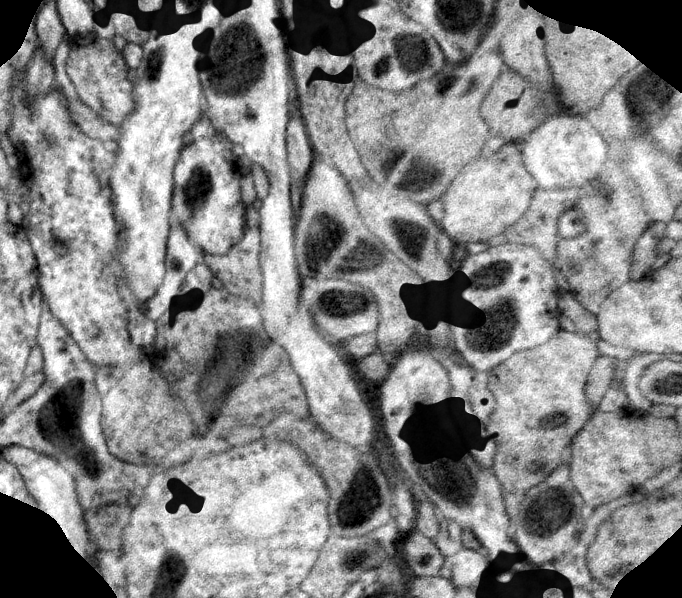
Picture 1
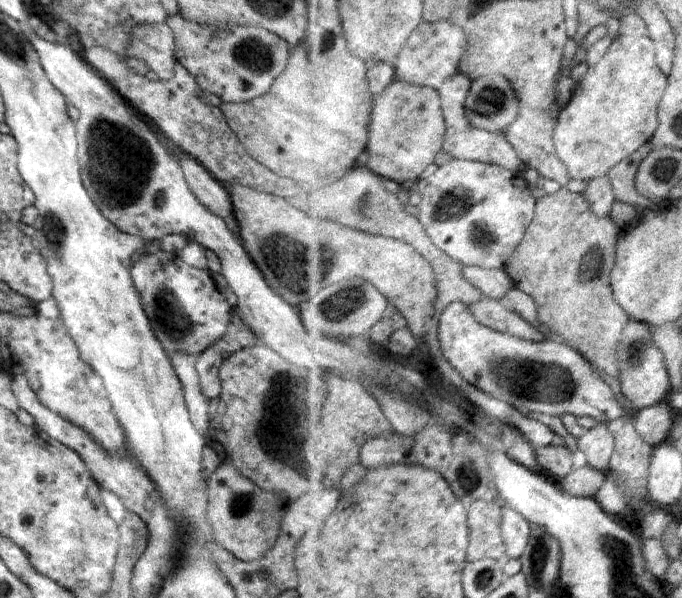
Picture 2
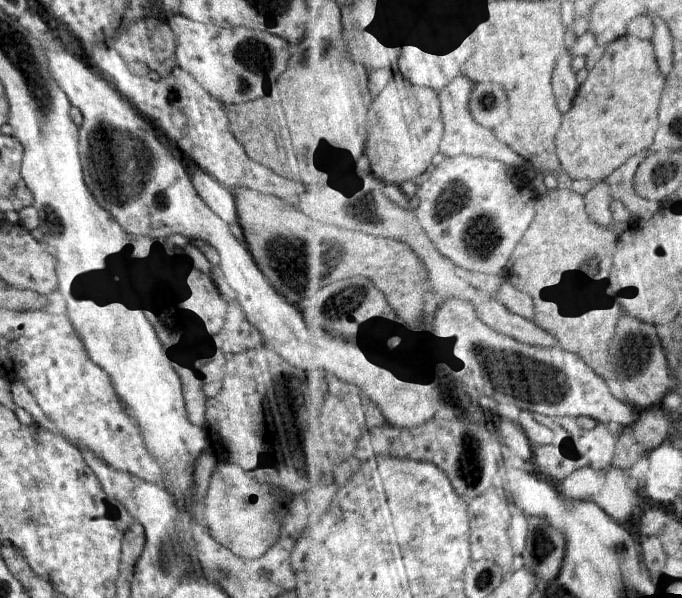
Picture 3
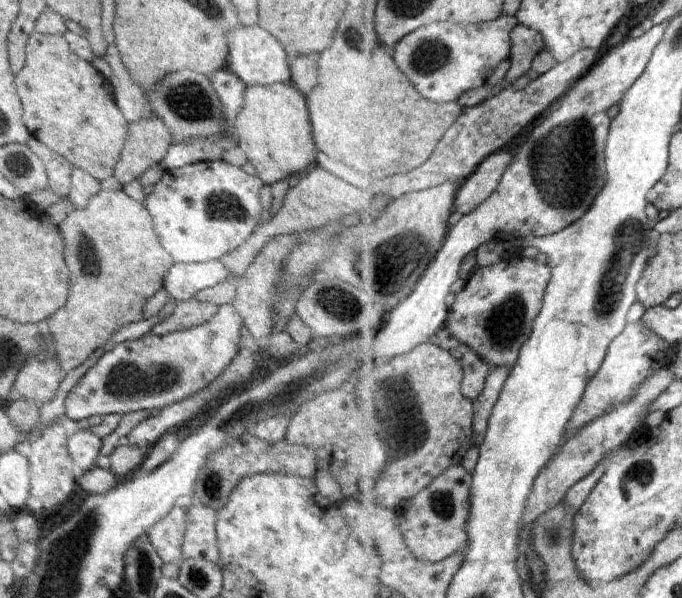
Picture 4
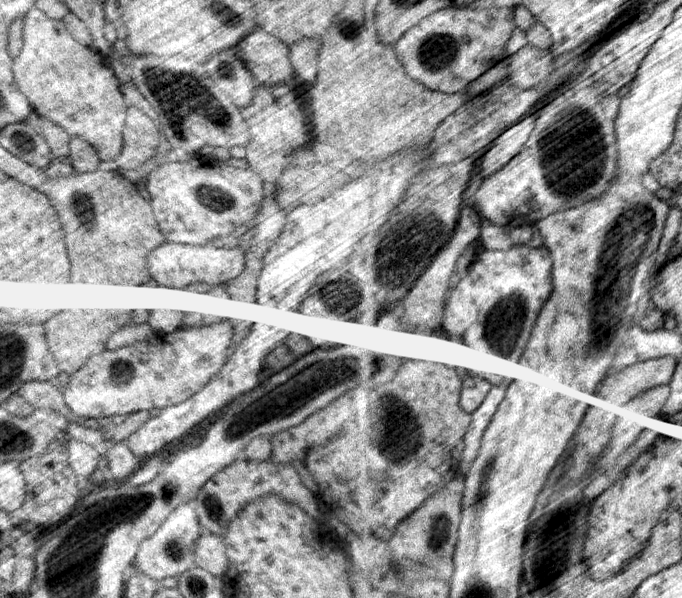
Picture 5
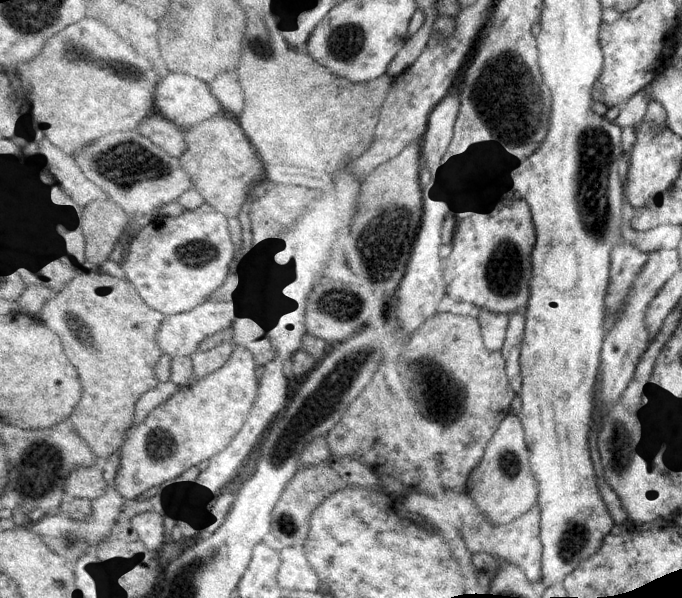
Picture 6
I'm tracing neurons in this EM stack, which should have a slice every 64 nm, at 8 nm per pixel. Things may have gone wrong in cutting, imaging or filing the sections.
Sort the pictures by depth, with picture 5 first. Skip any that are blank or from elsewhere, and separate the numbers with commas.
5, 6, 4, 2, 3, 1

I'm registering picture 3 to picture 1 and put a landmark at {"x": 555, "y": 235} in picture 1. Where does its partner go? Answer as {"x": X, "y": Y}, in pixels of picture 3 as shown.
{"x": 479, "y": 123}

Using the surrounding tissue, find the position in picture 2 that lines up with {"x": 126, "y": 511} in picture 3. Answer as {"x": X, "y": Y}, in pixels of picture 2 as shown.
{"x": 126, "y": 511}

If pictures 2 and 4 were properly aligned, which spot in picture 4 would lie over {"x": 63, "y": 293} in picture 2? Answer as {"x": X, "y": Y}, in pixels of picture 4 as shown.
{"x": 618, "y": 293}

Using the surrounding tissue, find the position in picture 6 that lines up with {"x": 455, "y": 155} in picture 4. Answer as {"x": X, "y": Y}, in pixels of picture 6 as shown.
{"x": 400, "y": 125}

